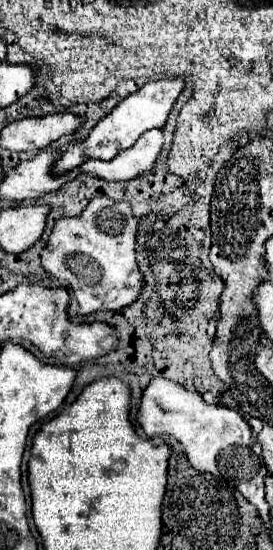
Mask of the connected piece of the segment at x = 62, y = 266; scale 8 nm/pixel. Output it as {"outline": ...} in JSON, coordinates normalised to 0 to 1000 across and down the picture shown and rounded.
{"outline":[[[399,356],[341,360],[289,393],[216,396],[201,400],[194,422],[150,455],[150,480],[172,498],[245,509],[267,524],[267,545],[253,553],[260,575],[319,575],[355,564],[443,564],[502,545],[524,516],[524,502],[495,476],[495,425],[502,425],[502,396],[487,393],[473,371],[421,367]]]}

